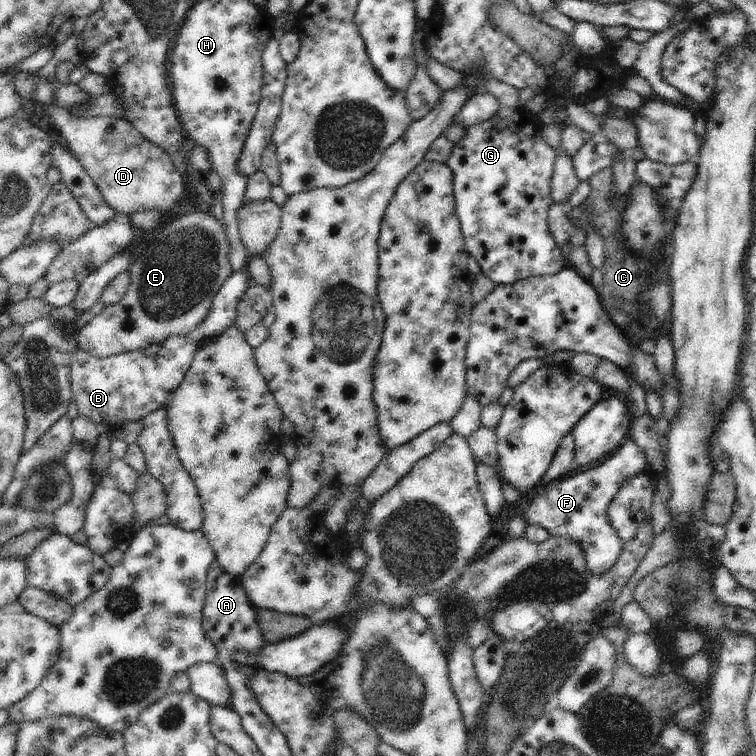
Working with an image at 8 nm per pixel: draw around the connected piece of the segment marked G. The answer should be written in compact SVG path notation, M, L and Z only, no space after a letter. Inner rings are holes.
M501 106L494 116L488 117L488 120L466 127L464 136L453 143L450 156L448 156L445 162L453 172L453 193L456 205L455 211L458 220L460 221L462 236L465 240L465 248L469 256L473 256L478 264L480 264L481 272L488 276L490 280L493 280L496 285L512 284L517 280L536 275L553 275L560 272L568 265L568 251L561 249L556 244L555 238L552 236L547 223L547 214L553 203L553 200L551 199L551 176L554 172L554 163L558 152L550 147L550 145L544 141L544 138L542 138L541 130L543 126L544 125L541 123L538 115L527 112L525 109L520 107Z

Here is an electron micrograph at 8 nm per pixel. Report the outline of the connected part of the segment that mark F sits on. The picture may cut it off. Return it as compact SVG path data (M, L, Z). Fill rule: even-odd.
M632 438L625 439L599 465L590 470L574 470L570 476L548 484L542 494L532 500L524 515L528 525L539 524L546 528L550 535L566 535L579 542L585 552L589 571L598 576L608 572L622 552L620 537L609 523L606 514L610 501L628 479L648 469L644 450Z

